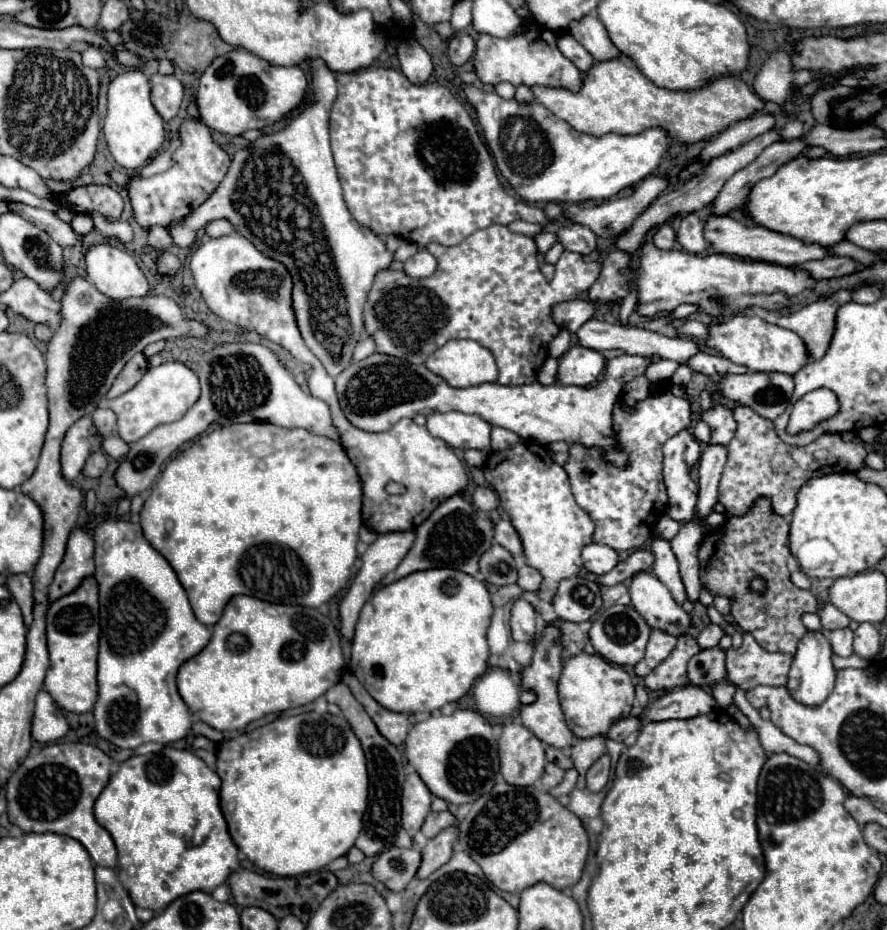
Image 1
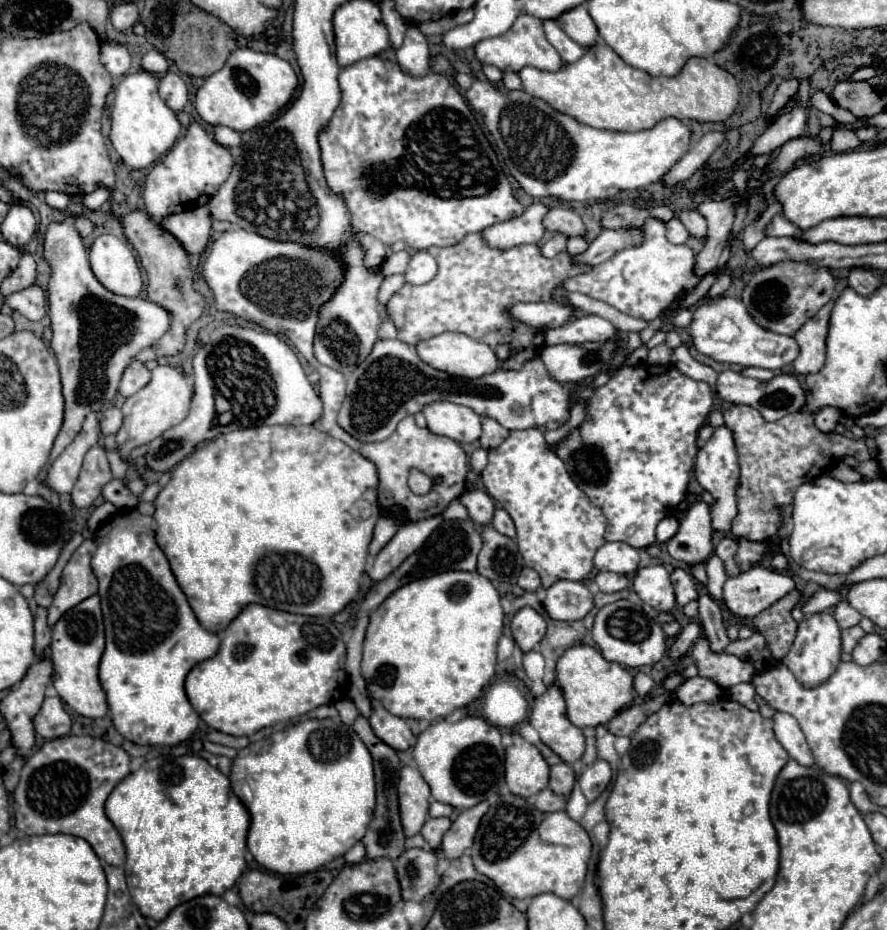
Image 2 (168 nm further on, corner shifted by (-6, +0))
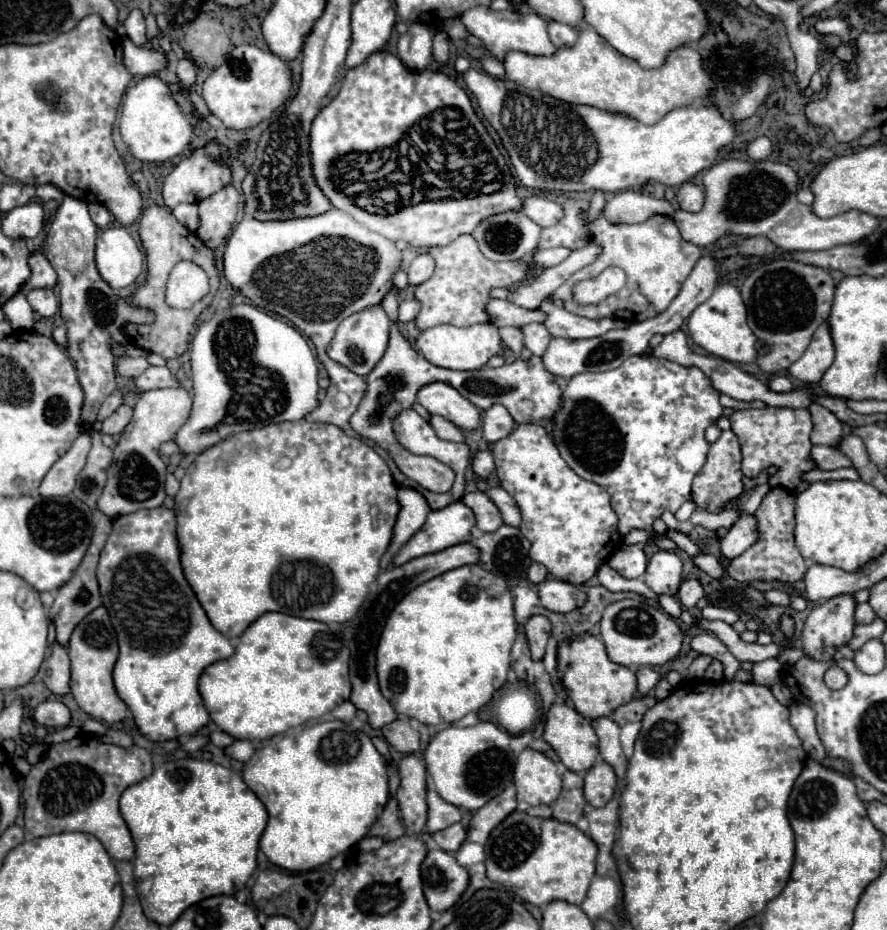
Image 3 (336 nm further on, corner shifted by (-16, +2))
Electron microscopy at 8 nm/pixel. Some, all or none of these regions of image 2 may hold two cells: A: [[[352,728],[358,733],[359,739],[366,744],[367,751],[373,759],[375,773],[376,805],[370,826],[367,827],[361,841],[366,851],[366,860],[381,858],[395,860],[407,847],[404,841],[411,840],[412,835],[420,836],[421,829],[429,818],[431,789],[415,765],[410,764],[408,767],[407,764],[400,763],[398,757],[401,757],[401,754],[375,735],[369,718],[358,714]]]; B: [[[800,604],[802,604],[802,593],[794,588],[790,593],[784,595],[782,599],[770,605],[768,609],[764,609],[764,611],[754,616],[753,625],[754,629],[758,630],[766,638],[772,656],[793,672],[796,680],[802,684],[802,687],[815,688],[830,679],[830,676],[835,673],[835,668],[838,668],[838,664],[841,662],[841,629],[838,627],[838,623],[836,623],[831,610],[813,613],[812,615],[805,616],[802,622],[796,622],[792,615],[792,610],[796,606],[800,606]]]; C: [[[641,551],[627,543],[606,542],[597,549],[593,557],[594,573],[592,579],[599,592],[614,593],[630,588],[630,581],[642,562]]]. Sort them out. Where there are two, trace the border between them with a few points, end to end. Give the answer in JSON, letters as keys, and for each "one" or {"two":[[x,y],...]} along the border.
{"A":{"two":[[404,764],[398,775],[397,792],[401,825],[408,839]]},"B":{"two":[[799,622],[791,647],[781,661]]},"C":{"two":[[596,572],[620,572],[630,577]]}}

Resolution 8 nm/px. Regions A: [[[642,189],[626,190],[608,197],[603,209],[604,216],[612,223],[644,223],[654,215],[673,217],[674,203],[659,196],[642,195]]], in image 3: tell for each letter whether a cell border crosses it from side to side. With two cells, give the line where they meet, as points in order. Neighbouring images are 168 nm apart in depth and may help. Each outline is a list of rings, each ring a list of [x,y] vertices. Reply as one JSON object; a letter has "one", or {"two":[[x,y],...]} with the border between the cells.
{"A":"one"}

